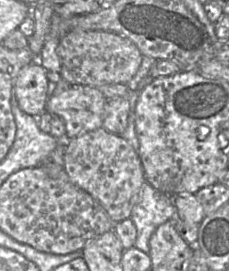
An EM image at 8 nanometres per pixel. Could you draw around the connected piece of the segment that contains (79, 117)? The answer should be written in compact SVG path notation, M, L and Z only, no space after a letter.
M62 78L56 84L51 97L47 100L46 112L57 115L64 121L66 137L72 139L82 133L102 127L107 101L108 99L98 88L89 85L71 84Z

